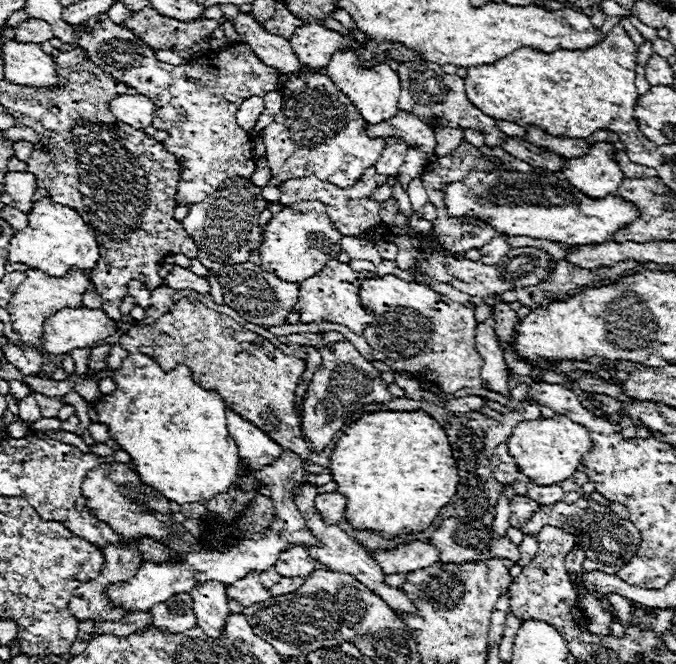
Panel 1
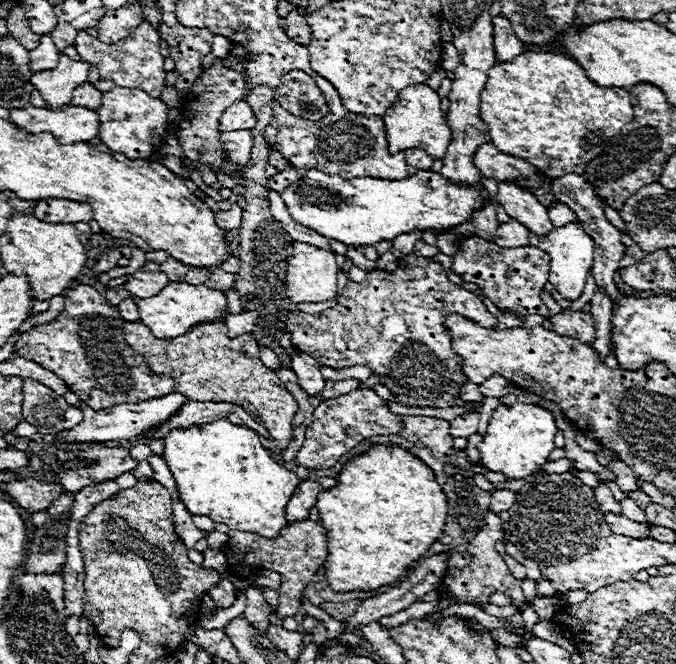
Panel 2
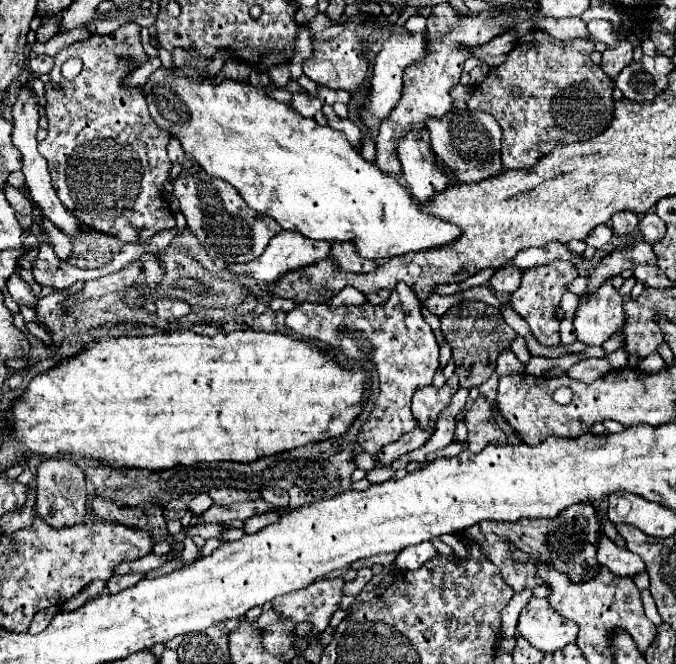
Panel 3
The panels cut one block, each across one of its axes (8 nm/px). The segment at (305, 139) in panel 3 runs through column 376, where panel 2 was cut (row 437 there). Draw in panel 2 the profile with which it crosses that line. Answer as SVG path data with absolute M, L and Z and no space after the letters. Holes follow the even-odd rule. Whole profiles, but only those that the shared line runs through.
M220 418L210 424L192 426L188 430L172 430L168 440L164 440L164 446L164 460L176 478L180 498L190 514L208 516L212 522L226 524L232 530L254 532L264 538L278 538L280 530L288 526L286 504L302 480L268 454L268 450L260 444L258 432L246 426L236 426L228 418Z

